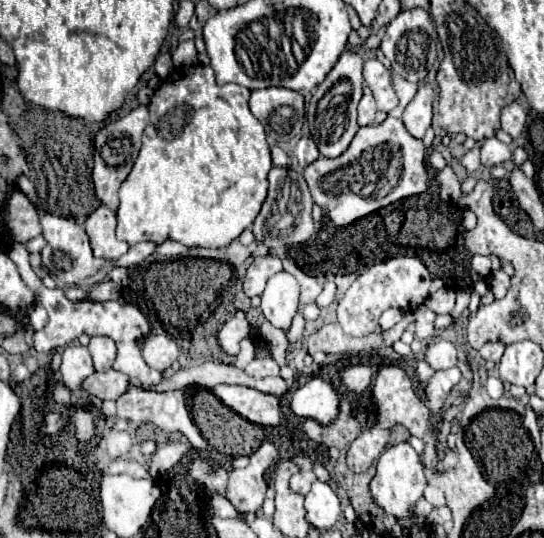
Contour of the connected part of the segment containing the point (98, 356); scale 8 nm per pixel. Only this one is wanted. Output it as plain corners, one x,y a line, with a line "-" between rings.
91,336
91,342
89,342
89,352
93,356
93,364
95,364
95,370
109,370
113,360
115,360
115,354
117,354
117,348
115,348
115,342
107,336

